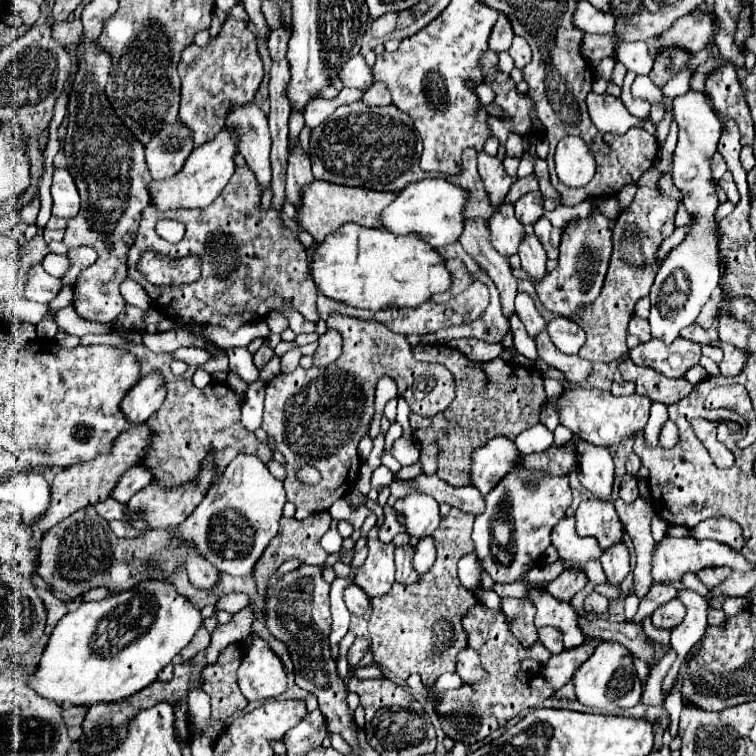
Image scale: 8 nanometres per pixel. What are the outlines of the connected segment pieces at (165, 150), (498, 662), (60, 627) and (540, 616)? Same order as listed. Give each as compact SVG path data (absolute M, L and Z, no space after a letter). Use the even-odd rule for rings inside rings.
M177 120L173 126L163 126L145 146L151 176L161 178L177 174L193 148L193 134L189 134L187 126L181 126L181 120Z
M475 604L465 616L463 616L463 630L467 632L469 644L475 646L475 650L481 654L481 668L489 674L481 682L475 684L463 684L457 690L441 692L435 700L435 712L439 716L443 732L455 740L465 744L475 744L483 738L487 738L493 730L505 726L511 718L511 708L515 708L515 716L519 710L525 710L525 702L541 702L551 698L557 690L553 690L539 672L525 672L517 666L525 658L532 658L540 664L545 663L552 656L540 643L535 642L531 648L523 648L518 640L511 634L501 610L491 610L481 604Z
M143 580L135 590L101 602L81 602L53 628L27 686L61 706L125 700L157 680L159 670L189 644L201 622L199 608L159 580Z
M531 590L529 592L531 602L537 608L537 616L535 616L535 626L555 626L563 632L563 644L565 648L573 648L573 646L581 646L585 642L583 632L579 630L577 624L577 614L573 610L571 604L567 602L559 602L557 598L553 598L551 594L547 594L545 590Z

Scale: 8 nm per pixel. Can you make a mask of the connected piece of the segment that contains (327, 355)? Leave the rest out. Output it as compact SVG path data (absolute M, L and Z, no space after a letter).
M327 330L327 334L323 334L319 338L319 348L313 356L313 364L319 368L329 366L331 362L335 362L341 356L341 348L343 348L341 334L337 334L337 330Z

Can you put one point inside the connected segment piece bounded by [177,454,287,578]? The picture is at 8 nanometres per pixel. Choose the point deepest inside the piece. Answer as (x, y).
(236, 521)

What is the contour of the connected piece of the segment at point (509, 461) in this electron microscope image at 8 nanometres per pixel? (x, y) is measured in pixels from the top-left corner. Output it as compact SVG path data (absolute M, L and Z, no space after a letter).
M493 438L485 446L473 452L473 466L471 466L471 486L475 486L483 496L489 494L501 478L513 466L521 462L521 454L513 440L509 438Z

